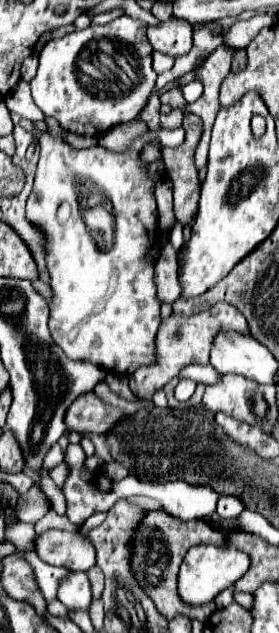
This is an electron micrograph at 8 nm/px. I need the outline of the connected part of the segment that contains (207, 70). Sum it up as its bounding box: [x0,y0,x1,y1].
[178,45,236,170]

